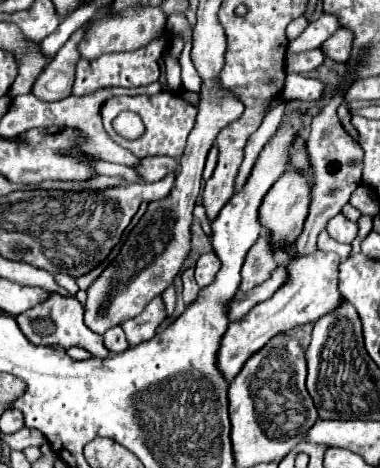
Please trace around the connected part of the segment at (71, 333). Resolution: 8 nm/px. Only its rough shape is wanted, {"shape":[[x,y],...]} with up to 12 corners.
{"shape":[[52,293],[16,317],[34,345],[108,357],[76,297]]}

